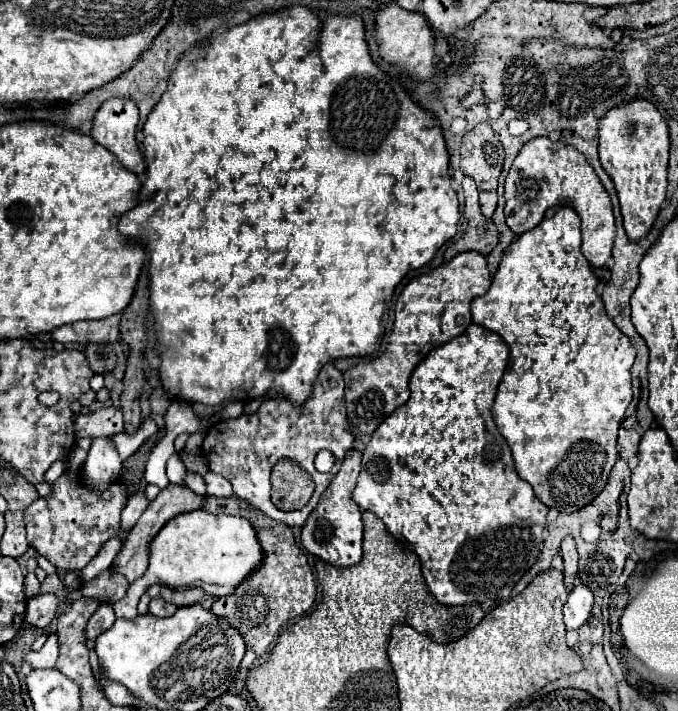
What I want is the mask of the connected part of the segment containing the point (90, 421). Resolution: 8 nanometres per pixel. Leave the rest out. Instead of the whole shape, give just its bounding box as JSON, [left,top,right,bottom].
[76,407,124,437]

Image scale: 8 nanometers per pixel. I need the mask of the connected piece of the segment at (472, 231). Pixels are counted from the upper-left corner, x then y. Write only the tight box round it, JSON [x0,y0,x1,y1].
[446,177,498,261]

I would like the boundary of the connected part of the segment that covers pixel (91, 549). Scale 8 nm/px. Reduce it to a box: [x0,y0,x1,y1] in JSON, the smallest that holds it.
[24,471,128,571]

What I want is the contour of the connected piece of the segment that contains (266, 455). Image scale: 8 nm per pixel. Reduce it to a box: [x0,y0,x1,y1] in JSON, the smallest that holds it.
[202,363,354,527]

